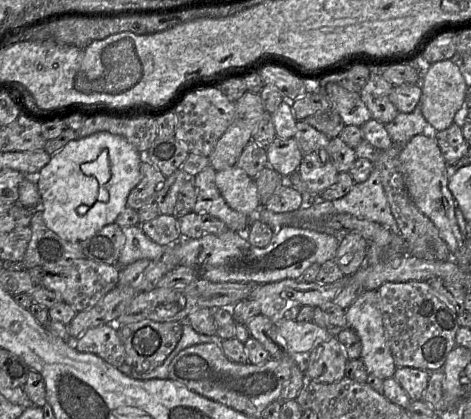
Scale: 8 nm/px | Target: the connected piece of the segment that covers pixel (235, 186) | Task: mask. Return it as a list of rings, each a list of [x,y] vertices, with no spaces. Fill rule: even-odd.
[[[237,167],[218,171],[215,174],[216,186],[234,210],[247,216],[254,216],[261,208],[261,200],[254,178]]]

